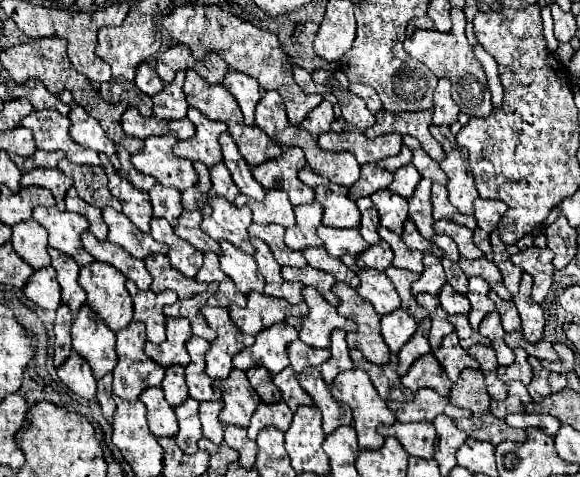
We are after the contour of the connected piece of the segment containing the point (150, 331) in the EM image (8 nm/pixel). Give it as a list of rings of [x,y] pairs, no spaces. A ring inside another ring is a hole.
[[[127,280],[127,290],[133,298],[133,318],[141,320],[147,326],[147,340],[149,342],[163,342],[165,340],[165,314],[163,306],[173,304],[177,300],[177,294],[171,290],[165,292],[151,292],[145,290],[141,292],[131,280]]]

